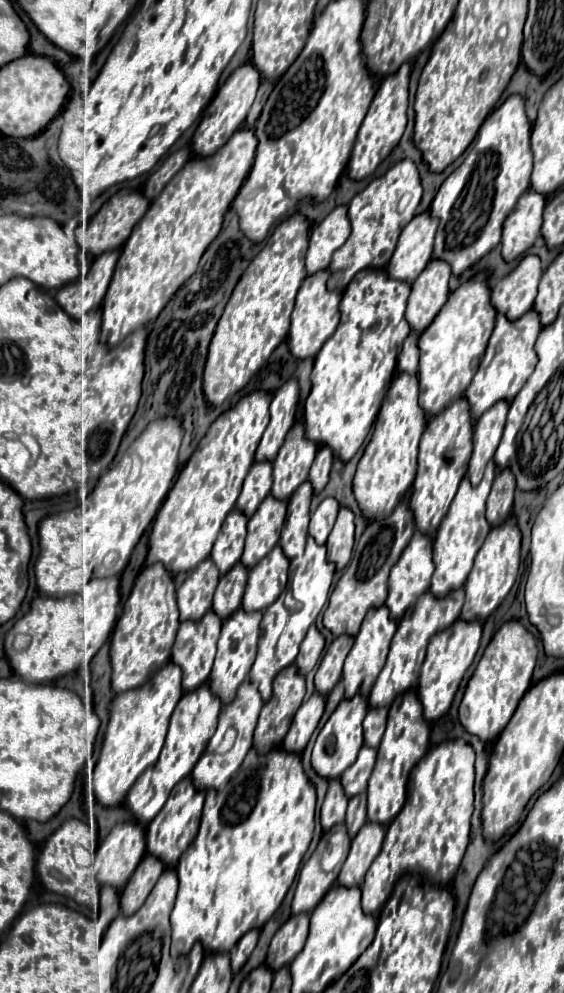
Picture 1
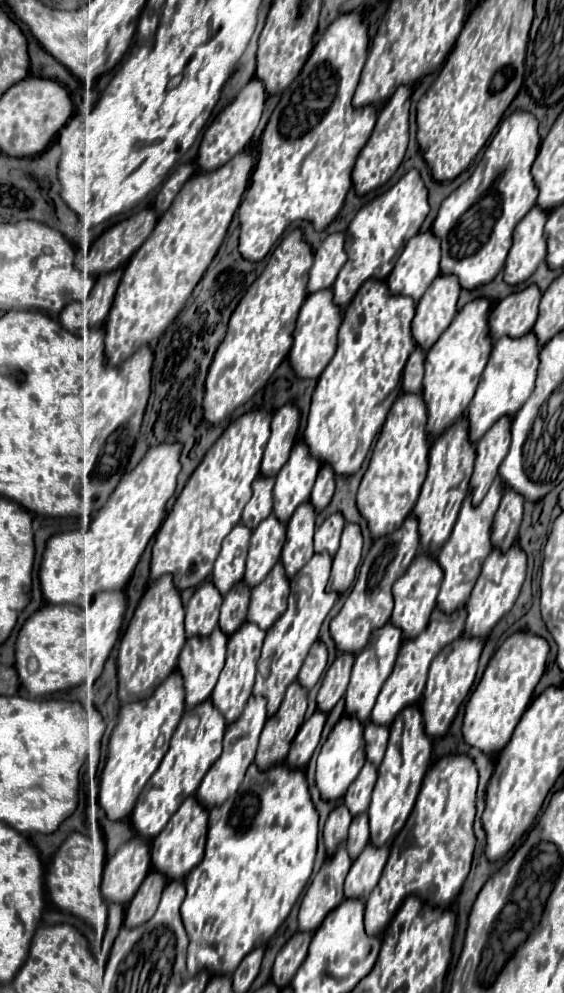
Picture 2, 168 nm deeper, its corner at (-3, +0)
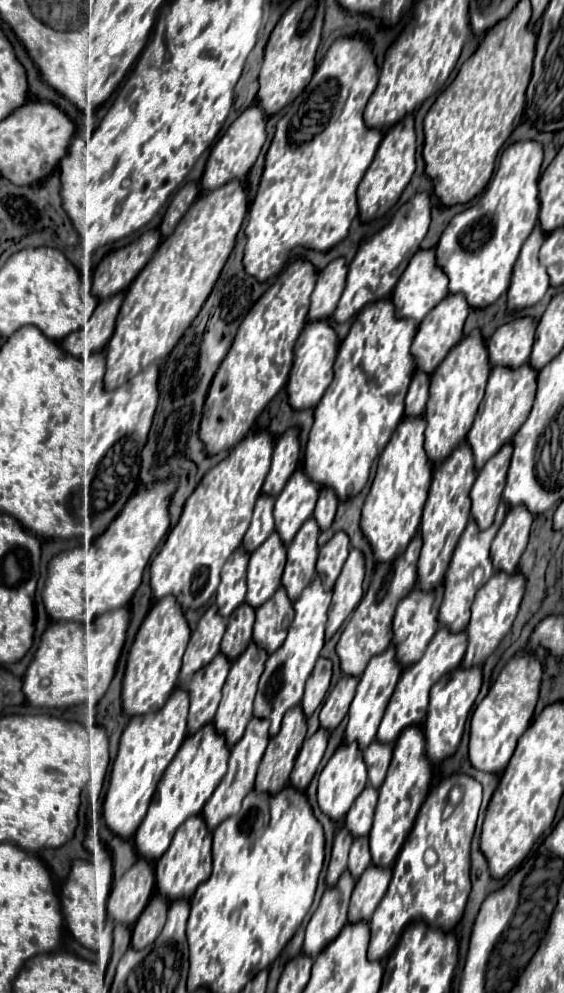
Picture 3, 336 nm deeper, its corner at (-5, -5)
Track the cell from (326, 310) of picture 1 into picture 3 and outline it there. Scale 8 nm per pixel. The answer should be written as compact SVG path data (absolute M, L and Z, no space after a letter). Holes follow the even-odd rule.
M327 319L309 321L295 343L295 363L287 383L289 405L293 409L309 409L309 407L313 409L321 401L321 395L333 381L335 355L337 355L337 333L329 325L329 321Z

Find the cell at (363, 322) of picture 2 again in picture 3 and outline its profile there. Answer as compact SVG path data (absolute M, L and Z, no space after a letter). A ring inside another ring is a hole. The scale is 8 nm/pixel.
M379 299L359 311L349 335L339 345L333 383L315 407L315 423L311 427L309 441L305 447L303 469L315 483L333 487L341 501L355 497L365 487L373 459L379 457L397 423L403 419L403 399L415 371L415 357L409 351L415 331L417 323L413 319L399 319L395 315L393 303L389 299Z

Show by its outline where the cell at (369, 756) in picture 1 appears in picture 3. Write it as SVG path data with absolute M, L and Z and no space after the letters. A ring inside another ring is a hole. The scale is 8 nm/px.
M367 785L365 791L355 799L353 807L349 809L349 813L345 817L345 827L349 827L353 837L369 835L371 823L373 823L373 811L377 805L377 795L379 795L379 791L371 785Z

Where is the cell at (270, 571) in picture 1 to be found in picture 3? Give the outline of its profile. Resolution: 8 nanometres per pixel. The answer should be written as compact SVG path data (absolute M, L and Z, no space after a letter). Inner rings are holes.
M279 587L269 601L255 609L255 613L253 641L259 647L265 647L267 653L273 653L285 641L289 623L293 621L293 603L289 601L285 587Z

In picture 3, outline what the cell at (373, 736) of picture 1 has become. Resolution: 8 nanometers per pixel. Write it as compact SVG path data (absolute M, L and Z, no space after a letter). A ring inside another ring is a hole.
M373 741L365 751L363 751L363 759L367 763L367 771L369 771L369 783L373 787L381 787L389 761L391 761L391 753L393 753L393 745L391 743L379 743Z

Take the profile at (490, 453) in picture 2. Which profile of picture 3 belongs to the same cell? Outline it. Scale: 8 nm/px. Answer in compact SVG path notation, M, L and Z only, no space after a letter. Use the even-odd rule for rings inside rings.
M505 443L477 473L477 479L471 489L471 515L481 529L493 523L497 505L501 501L501 491L505 487L505 475L509 469L509 459L513 445Z

